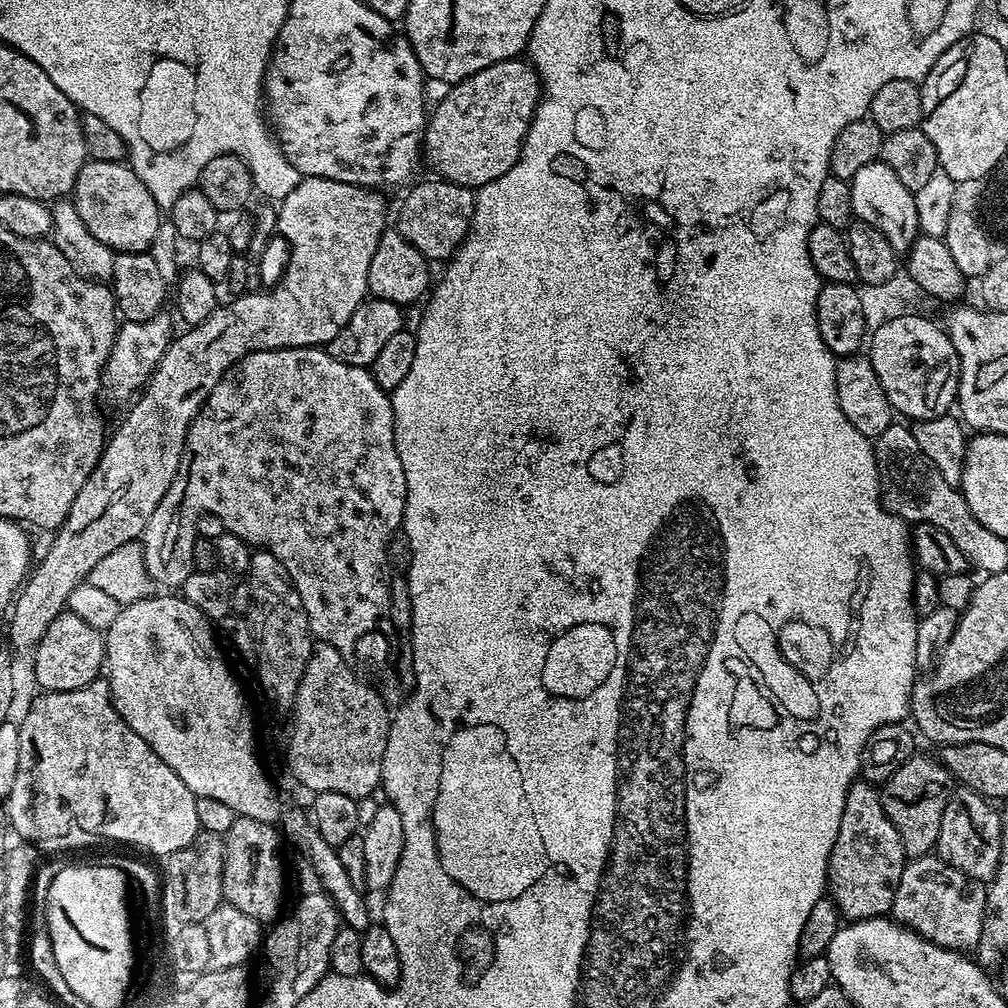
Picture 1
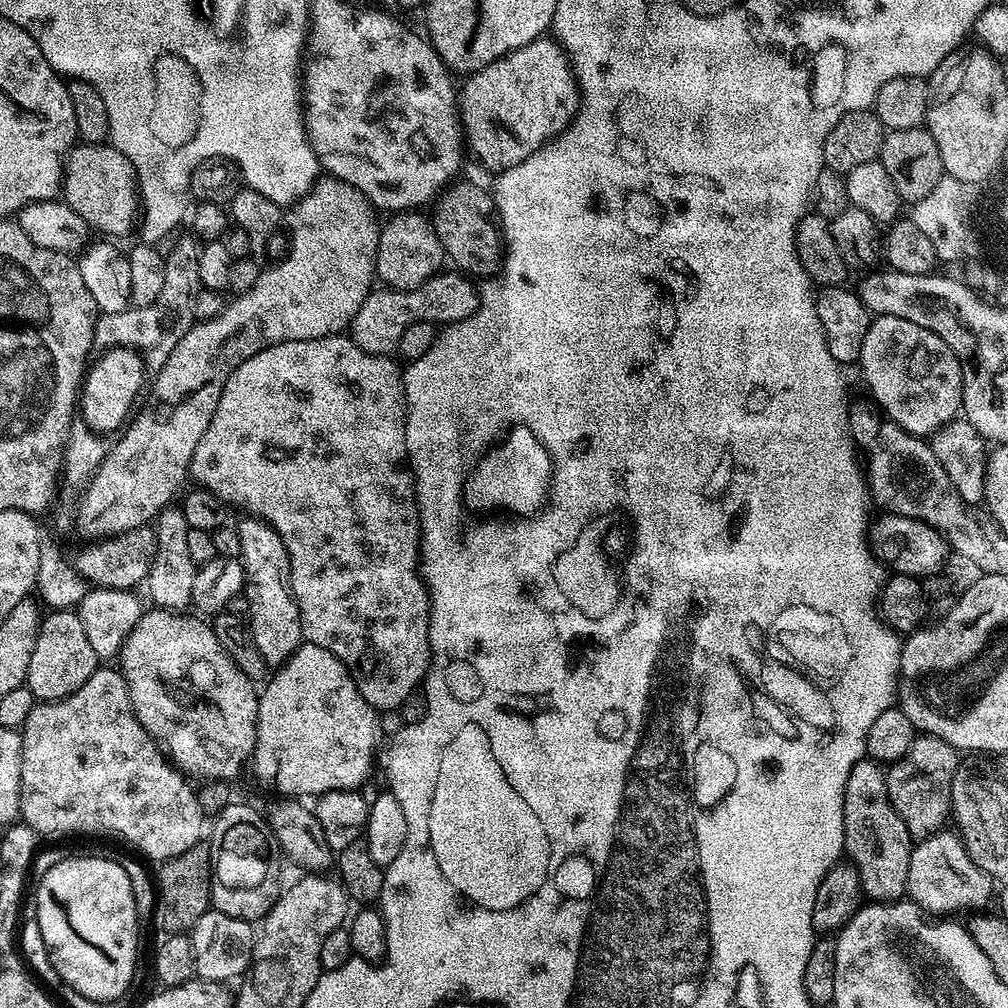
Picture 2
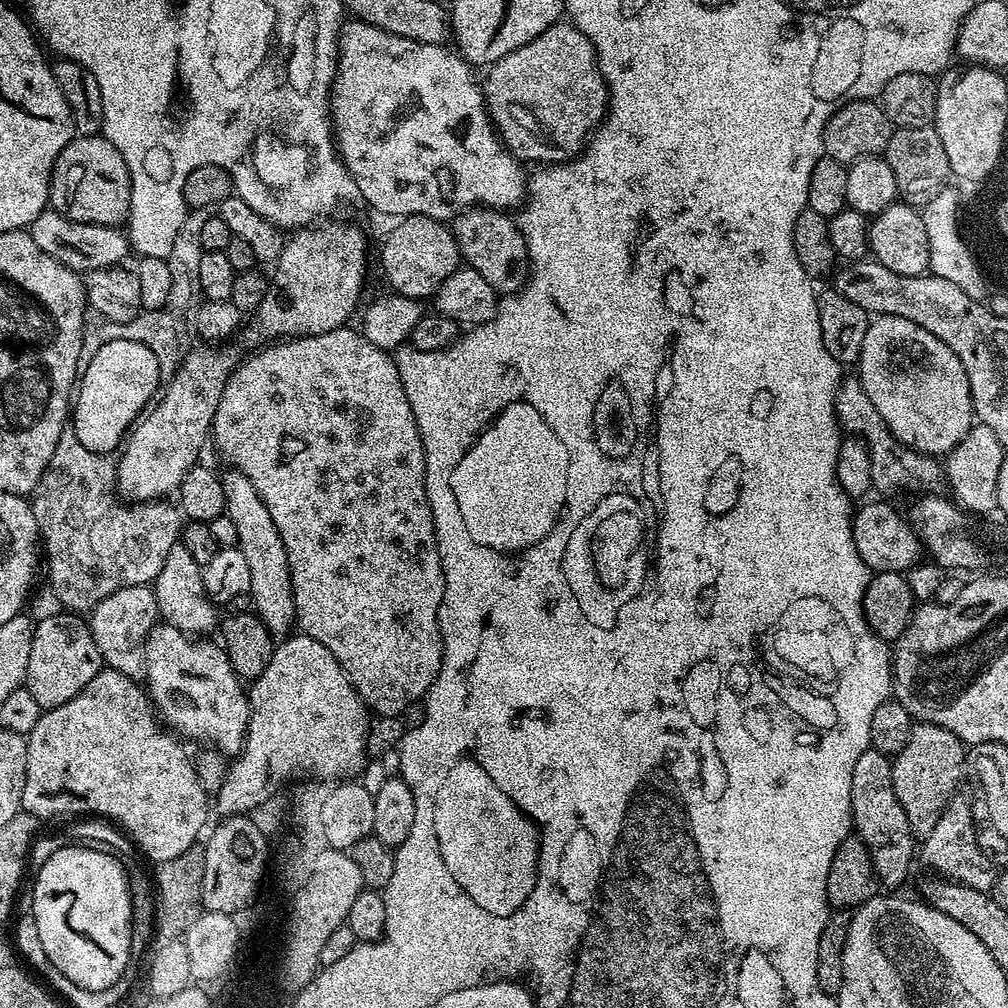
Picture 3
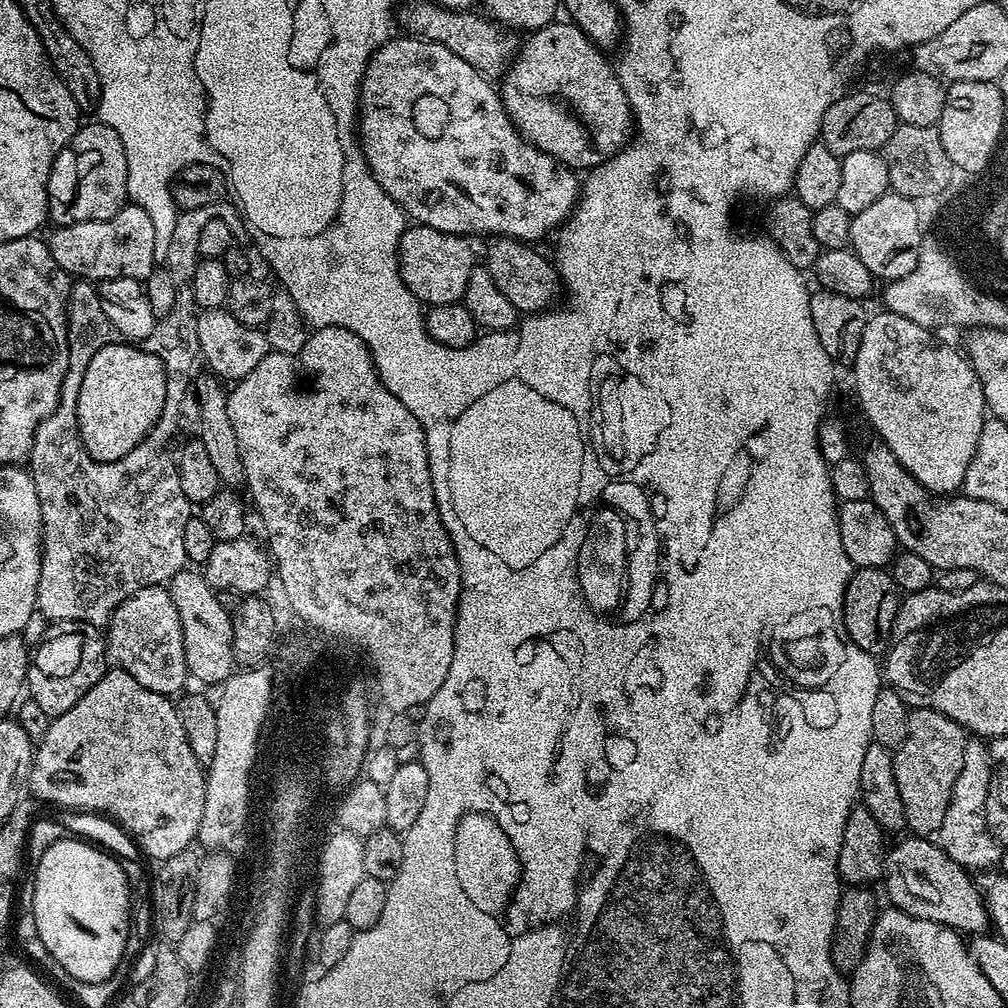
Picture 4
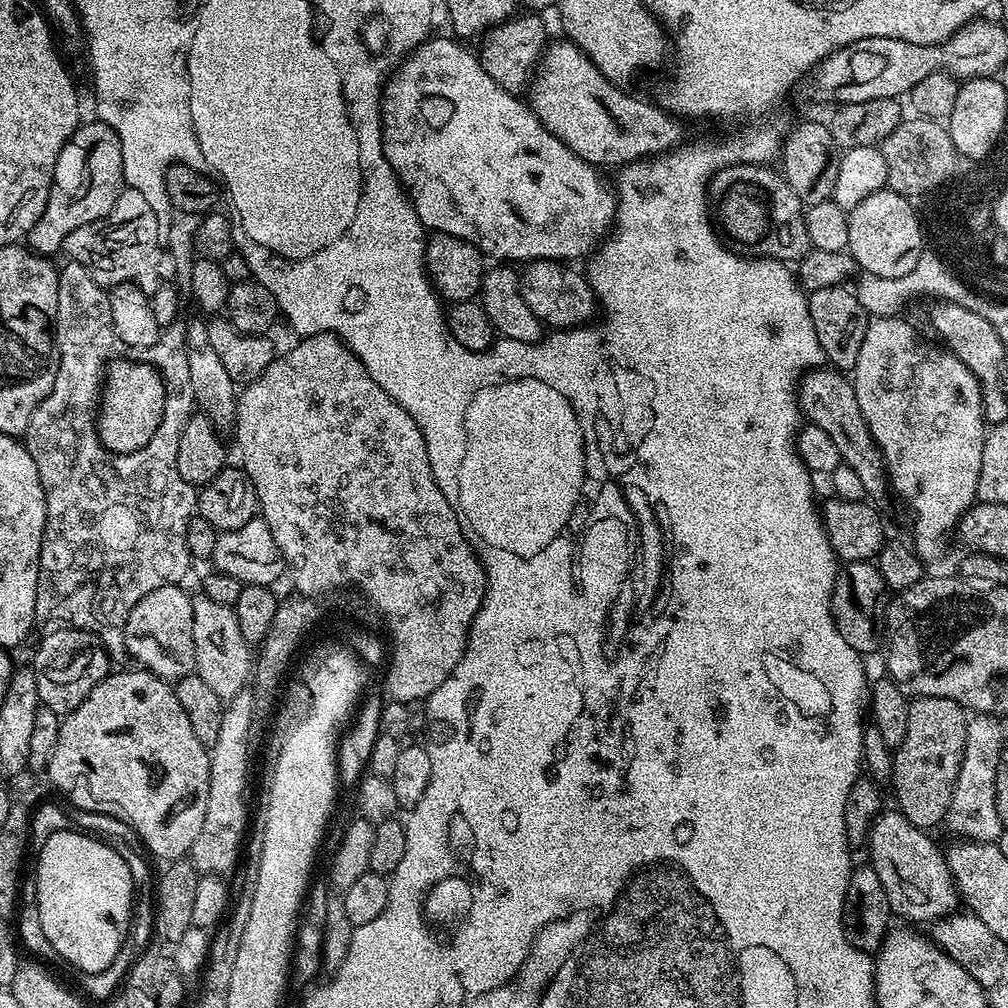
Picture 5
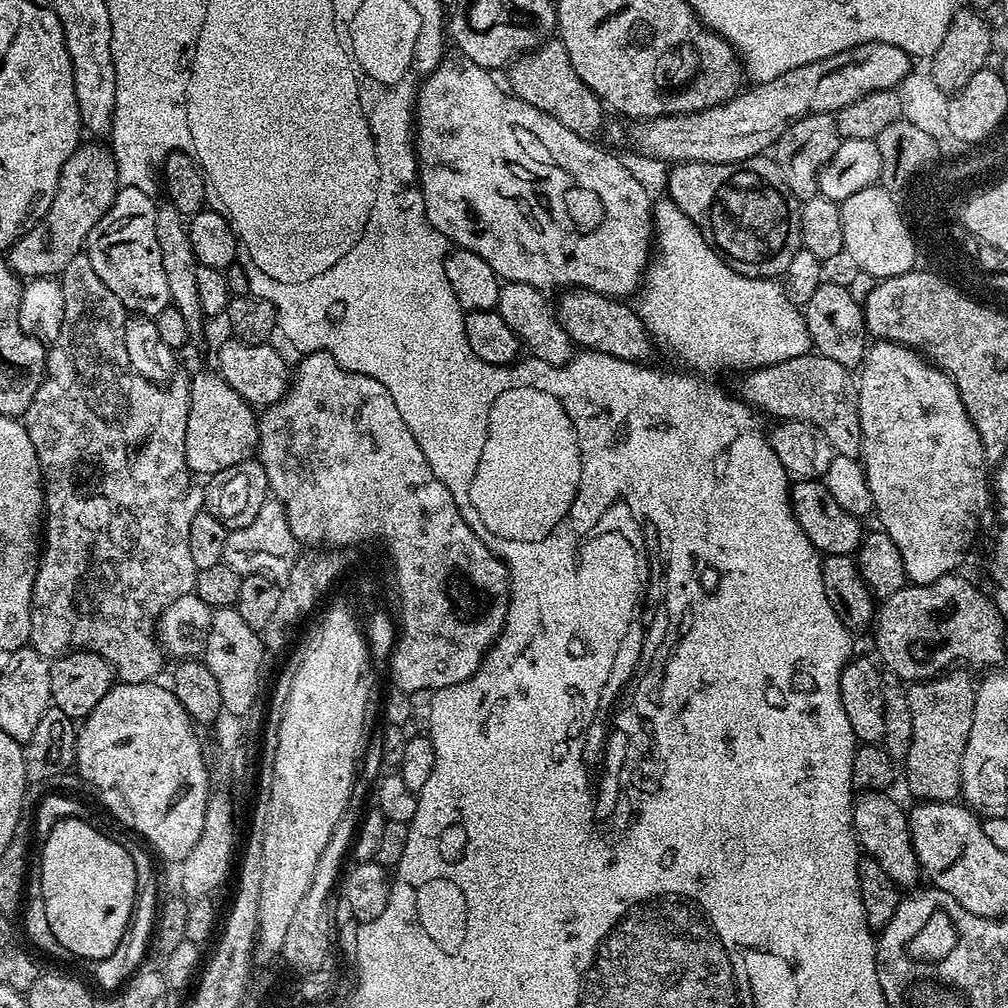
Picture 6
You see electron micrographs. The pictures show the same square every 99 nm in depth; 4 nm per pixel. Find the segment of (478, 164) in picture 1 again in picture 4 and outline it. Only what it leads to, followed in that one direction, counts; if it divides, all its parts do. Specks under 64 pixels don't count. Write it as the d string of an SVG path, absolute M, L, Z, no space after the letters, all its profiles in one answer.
M553 22L547 24L545 28L537 28L531 33L532 36L528 41L519 45L518 51L511 64L508 65L503 77L502 83L499 85L498 91L500 94L500 101L504 104L504 109L508 111L509 118L516 124L516 129L524 135L524 139L529 144L533 144L538 150L542 150L546 154L553 156L555 160L560 161L561 164L567 164L573 170L591 170L597 168L599 164L605 164L607 160L614 154L618 154L624 149L625 144L628 143L630 137L634 132L634 117L632 108L628 105L628 95L626 90L622 90L619 78L616 77L616 70L611 59L607 60L605 53L591 40L586 33L584 33L577 24L571 22Z

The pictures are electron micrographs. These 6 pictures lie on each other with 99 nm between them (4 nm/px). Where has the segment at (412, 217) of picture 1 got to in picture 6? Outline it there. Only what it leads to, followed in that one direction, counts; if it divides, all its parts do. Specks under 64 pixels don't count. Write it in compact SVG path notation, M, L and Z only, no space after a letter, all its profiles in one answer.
M569 288L559 293L560 301L554 307L559 315L562 326L572 339L573 345L584 350L608 352L616 358L647 361L654 349L654 341L648 335L644 320L635 307L632 308L620 298L605 296L602 292L593 292L590 288Z

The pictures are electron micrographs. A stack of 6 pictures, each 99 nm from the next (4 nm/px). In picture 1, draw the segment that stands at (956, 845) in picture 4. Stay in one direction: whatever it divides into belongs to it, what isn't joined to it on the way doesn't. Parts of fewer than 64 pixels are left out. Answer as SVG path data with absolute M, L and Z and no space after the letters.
M929 854L905 863L891 915L904 927L913 928L922 938L968 954L979 949L987 901L988 888L981 881L962 874L962 870L950 866L939 856Z

